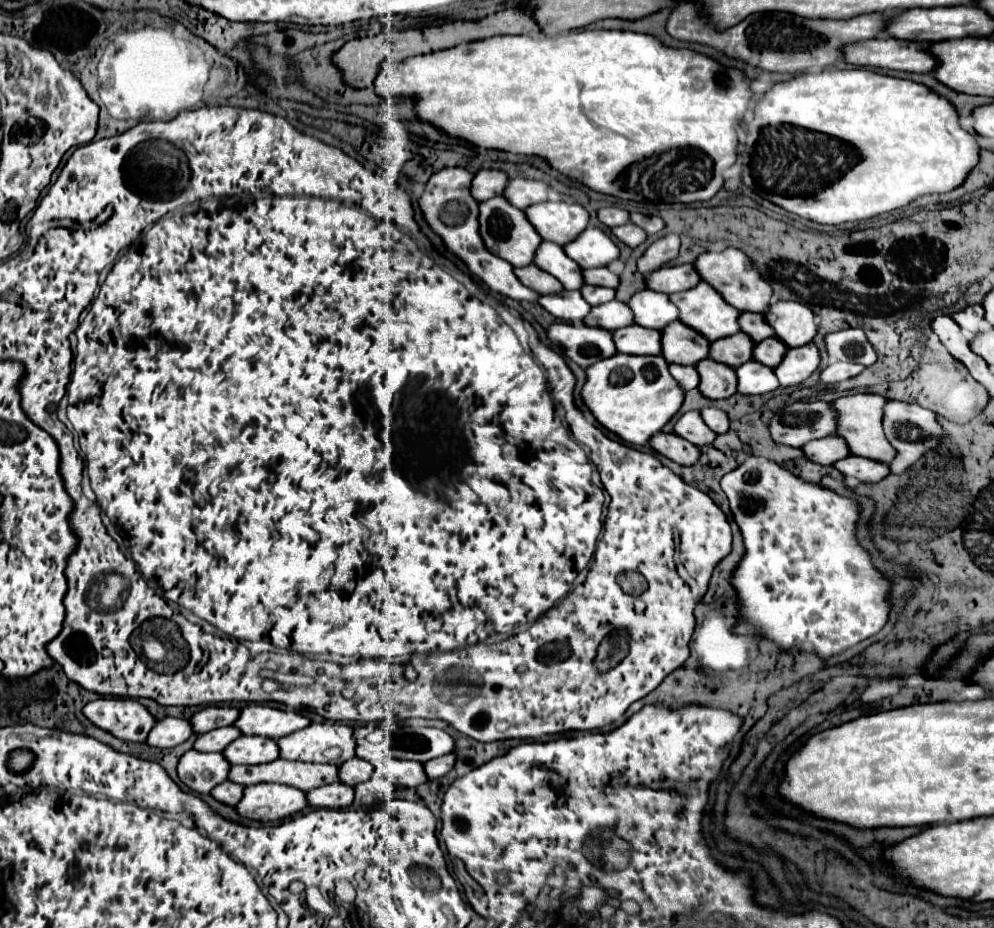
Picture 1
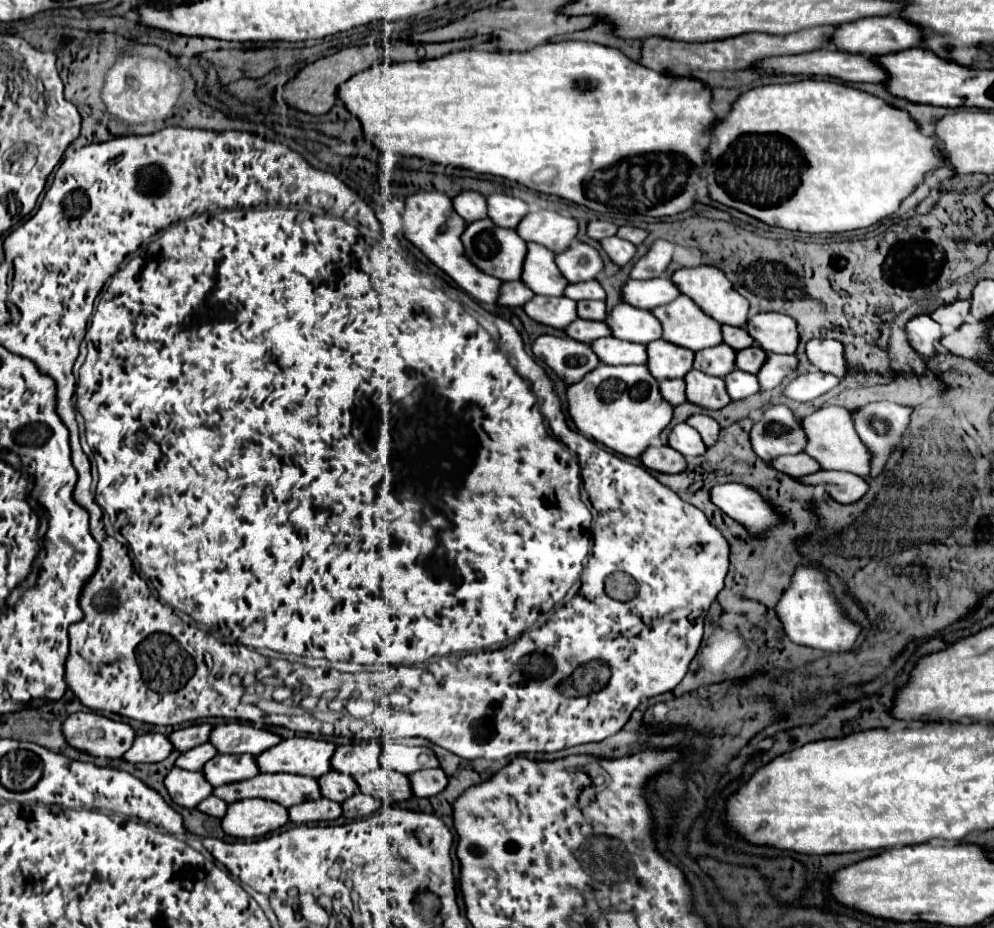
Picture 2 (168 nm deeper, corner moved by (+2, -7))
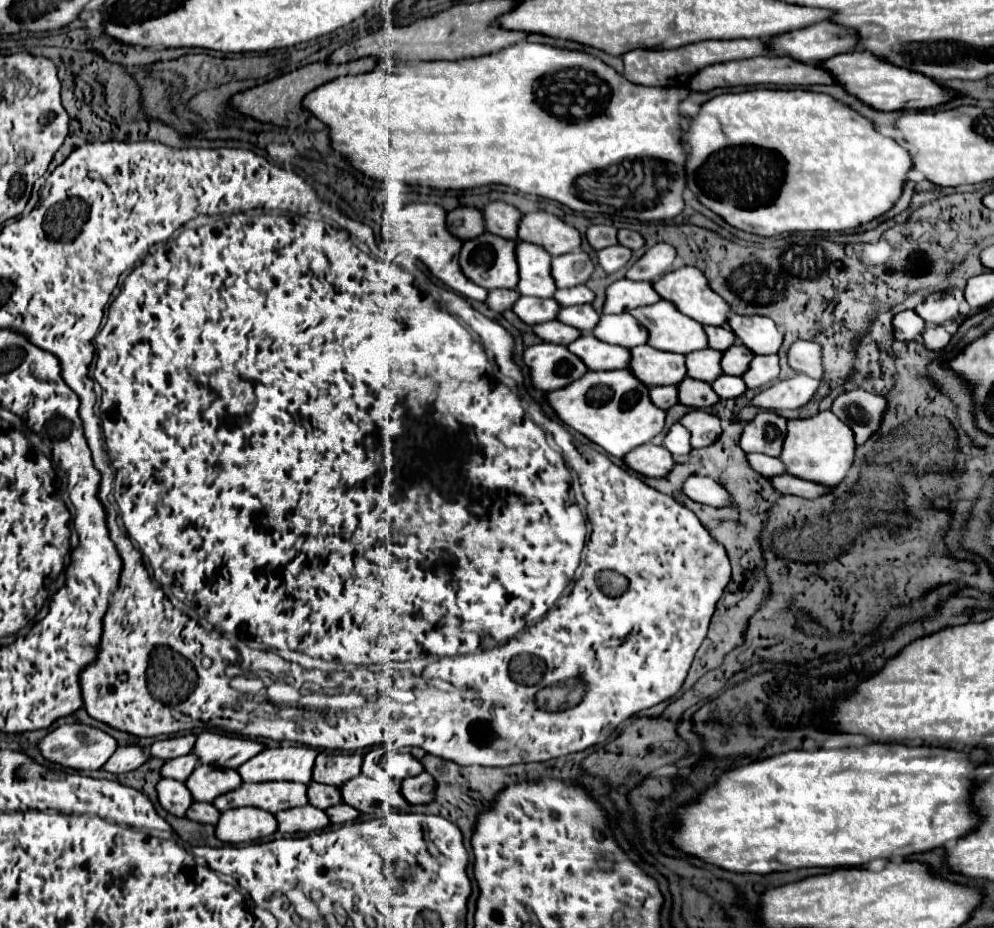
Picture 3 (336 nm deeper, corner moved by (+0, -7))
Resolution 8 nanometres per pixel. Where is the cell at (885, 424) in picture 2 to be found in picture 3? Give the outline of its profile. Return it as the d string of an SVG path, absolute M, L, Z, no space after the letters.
M855 388L839 394L831 404L831 412L853 430L855 442L863 444L879 428L885 406L883 396Z

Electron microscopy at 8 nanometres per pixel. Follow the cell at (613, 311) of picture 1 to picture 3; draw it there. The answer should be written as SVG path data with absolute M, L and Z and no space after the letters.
M551 320L551 322L543 322L543 324L535 324L533 326L533 332L543 340L543 342L549 342L549 344L561 344L561 346L567 346L571 344L575 338L581 336L579 330L571 328L571 326L565 326L557 320Z

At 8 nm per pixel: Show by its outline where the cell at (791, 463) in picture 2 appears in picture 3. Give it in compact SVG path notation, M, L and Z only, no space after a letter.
M747 454L747 462L757 474L761 474L765 478L771 478L775 474L783 474L783 464L779 462L779 458L771 458L765 454Z

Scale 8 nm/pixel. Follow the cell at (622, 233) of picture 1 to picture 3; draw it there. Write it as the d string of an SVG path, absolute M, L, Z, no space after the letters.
M609 246L609 248L603 248L597 252L597 260L599 260L599 266L607 272L607 274L613 274L617 270L621 270L631 258L631 250L627 250L625 246Z

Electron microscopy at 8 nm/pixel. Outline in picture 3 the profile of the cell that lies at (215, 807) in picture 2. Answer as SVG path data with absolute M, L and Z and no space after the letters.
M193 802L189 806L189 810L185 812L185 818L193 820L193 822L201 822L201 824L217 824L219 820L219 812L215 812L215 806L213 804L207 804L207 802Z

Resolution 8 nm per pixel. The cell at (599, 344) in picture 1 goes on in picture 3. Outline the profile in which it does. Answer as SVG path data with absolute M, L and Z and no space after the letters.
M543 342L525 348L523 362L529 368L533 388L541 392L559 390L587 372L583 362L579 362L575 354L559 344Z

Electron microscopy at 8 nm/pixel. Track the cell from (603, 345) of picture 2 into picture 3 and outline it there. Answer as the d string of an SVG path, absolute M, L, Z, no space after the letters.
M581 334L581 338L573 340L567 350L571 350L589 370L619 370L627 368L629 350L605 344L597 340L593 334Z

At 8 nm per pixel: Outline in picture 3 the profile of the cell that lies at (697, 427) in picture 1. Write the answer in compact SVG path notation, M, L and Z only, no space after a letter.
M677 422L669 428L665 440L663 440L663 446L673 454L673 456L681 456L681 454L687 454L691 452L691 444L689 444L689 434L687 430Z

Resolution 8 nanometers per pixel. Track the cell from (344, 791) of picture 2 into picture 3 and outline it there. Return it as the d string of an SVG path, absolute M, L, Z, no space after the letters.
M317 782L307 784L307 800L311 806L319 810L327 810L329 806L339 804L339 790L335 786L323 786Z

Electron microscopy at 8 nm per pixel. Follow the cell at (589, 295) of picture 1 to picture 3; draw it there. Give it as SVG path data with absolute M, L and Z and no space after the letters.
M583 304L583 306L561 308L557 314L557 320L577 328L579 332L591 332L599 322L599 314L593 310L591 304Z

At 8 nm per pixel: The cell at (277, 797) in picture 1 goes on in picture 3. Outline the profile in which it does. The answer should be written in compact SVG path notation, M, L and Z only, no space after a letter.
M235 808L221 814L215 836L225 844L245 844L265 838L277 830L273 814L255 808Z

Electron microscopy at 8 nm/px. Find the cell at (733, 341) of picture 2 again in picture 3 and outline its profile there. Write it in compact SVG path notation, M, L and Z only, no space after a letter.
M703 326L705 334L707 334L707 342L709 342L709 348L713 350L727 350L727 346L731 346L735 342L735 336L731 334L731 330L727 330L727 326Z

